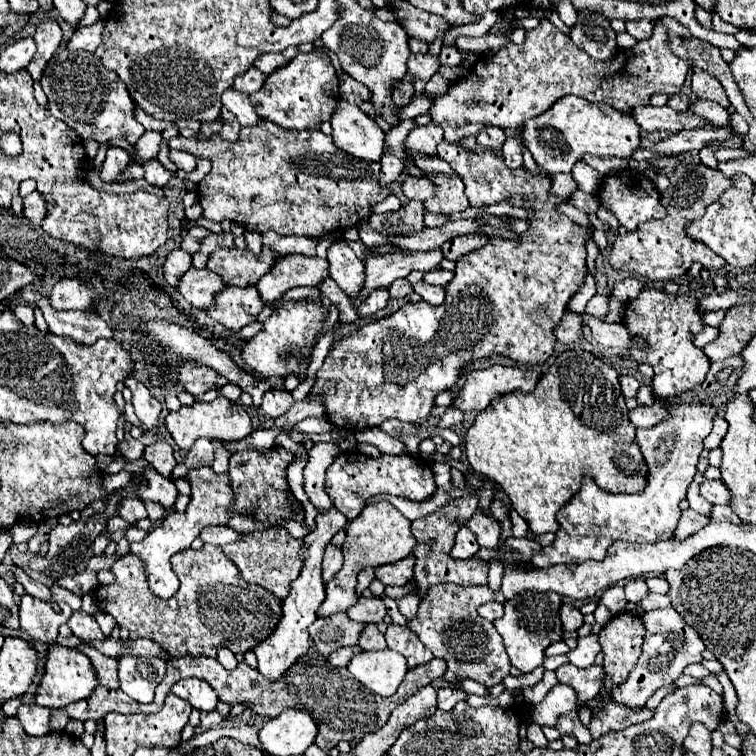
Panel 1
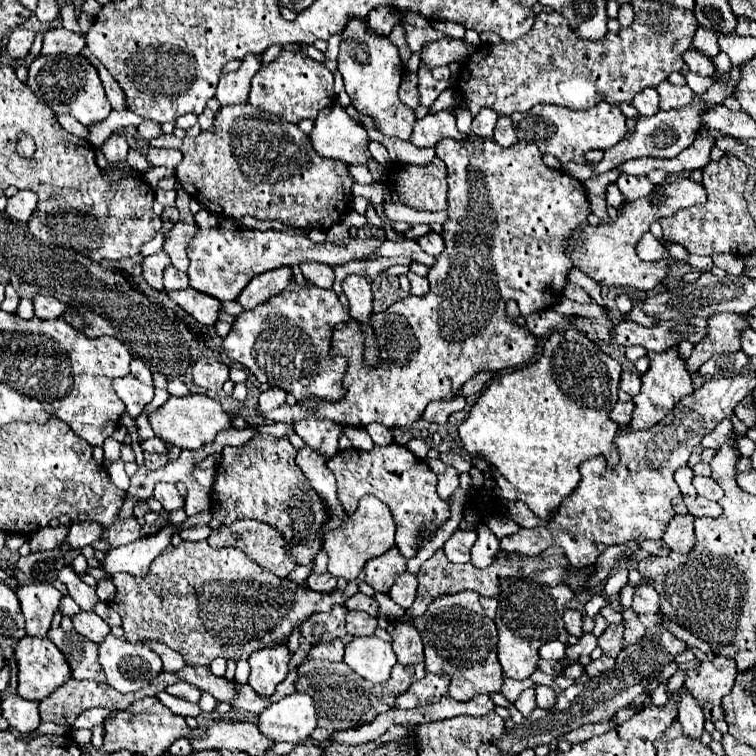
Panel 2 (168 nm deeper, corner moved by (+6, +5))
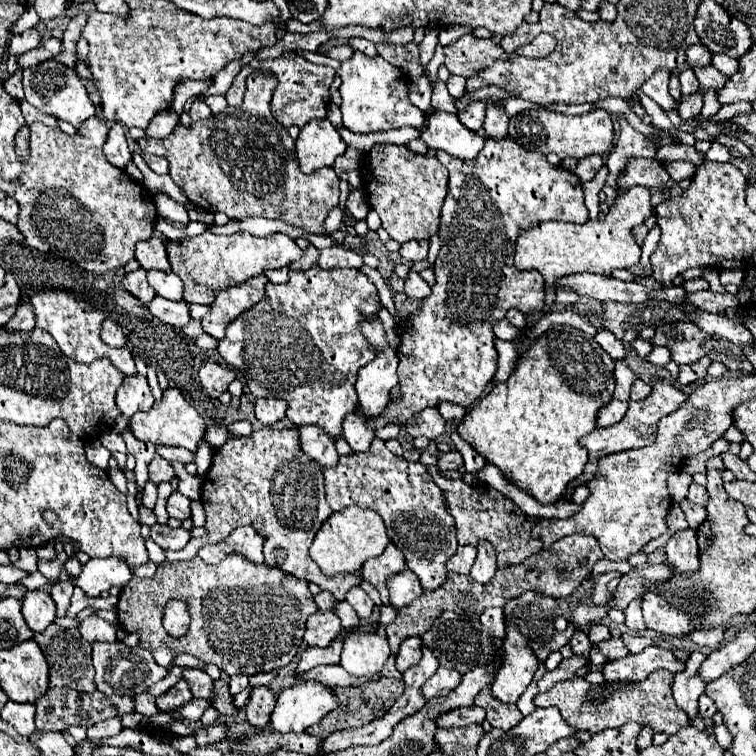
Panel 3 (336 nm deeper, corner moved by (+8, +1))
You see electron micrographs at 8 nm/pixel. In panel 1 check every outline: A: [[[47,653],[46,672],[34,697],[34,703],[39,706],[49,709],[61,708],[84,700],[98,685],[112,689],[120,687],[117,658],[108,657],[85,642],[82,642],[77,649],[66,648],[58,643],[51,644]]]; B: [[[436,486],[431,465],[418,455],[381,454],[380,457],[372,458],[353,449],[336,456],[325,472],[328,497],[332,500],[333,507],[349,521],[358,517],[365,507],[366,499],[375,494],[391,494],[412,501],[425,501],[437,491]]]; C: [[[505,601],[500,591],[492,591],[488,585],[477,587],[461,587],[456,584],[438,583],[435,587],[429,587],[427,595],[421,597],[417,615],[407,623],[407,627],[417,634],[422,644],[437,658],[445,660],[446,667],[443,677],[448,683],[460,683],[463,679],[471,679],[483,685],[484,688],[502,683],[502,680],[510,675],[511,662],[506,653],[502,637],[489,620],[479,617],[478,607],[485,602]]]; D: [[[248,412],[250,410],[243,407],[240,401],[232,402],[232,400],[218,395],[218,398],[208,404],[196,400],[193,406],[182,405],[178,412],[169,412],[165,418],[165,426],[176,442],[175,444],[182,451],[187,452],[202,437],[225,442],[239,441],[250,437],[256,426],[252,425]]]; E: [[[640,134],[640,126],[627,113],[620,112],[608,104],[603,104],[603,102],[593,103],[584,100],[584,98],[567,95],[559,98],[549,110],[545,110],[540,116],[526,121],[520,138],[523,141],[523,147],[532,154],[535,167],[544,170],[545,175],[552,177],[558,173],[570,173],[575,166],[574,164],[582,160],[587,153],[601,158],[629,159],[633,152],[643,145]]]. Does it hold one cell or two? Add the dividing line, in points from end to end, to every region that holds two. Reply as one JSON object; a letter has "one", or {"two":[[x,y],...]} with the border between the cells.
{"A":{"two":[[76,649],[79,649],[91,662],[99,684]]},"B":"one","C":"one","D":"one","E":"one"}

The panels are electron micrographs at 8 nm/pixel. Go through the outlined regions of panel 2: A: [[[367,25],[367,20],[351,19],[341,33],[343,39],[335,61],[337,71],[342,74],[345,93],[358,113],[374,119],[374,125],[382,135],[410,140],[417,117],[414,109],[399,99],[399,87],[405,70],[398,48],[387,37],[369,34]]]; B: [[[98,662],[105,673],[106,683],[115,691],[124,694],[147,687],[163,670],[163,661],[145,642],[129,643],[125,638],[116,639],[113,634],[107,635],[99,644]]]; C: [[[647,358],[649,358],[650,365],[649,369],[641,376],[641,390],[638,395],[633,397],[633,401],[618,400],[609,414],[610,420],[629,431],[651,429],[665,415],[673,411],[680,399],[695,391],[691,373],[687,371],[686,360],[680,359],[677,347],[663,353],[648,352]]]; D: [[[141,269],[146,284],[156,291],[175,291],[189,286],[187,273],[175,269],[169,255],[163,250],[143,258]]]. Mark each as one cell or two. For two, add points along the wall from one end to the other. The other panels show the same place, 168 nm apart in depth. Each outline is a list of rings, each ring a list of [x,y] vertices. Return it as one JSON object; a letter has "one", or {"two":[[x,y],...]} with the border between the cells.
{"A":"one","B":"one","C":{"two":[[633,401],[634,407],[631,416],[629,421],[623,426]]},"D":{"two":[[171,264],[162,272],[164,290]]}}

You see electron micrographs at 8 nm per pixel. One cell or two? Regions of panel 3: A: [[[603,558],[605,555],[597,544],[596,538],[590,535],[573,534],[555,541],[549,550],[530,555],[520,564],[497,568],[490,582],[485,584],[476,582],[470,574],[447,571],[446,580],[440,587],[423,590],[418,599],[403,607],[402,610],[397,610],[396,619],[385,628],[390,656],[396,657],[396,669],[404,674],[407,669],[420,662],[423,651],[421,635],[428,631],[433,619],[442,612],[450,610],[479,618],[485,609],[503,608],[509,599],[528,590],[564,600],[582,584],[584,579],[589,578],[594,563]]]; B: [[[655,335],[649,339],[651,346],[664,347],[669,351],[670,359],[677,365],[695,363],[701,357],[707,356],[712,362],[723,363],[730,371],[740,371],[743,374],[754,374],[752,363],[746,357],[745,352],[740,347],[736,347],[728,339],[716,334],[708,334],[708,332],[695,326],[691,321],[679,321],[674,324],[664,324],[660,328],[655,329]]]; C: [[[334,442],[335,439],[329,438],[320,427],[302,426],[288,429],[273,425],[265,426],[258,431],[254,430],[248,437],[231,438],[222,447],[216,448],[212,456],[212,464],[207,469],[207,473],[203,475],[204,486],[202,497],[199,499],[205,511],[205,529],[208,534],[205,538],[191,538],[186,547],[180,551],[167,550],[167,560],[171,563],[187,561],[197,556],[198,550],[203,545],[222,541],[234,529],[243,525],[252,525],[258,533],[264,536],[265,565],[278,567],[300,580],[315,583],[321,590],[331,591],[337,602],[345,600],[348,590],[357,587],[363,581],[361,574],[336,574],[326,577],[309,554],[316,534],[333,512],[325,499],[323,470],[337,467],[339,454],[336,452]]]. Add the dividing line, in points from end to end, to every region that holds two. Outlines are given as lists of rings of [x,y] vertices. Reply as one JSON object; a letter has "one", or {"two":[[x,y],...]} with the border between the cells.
{"A":{"two":[[420,636],[406,637],[399,644],[396,656]]},"B":"one","C":{"two":[[297,427],[300,451],[322,470]]}}

